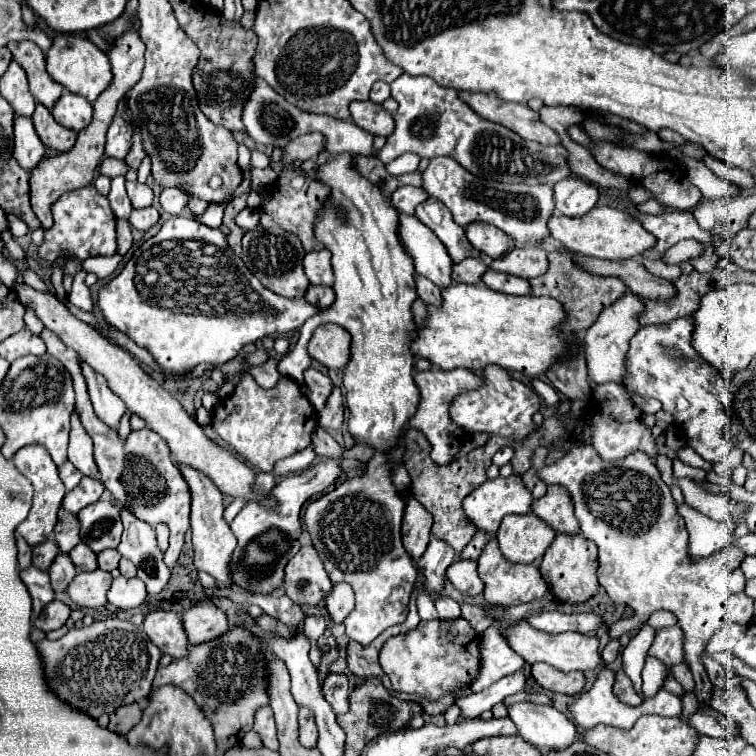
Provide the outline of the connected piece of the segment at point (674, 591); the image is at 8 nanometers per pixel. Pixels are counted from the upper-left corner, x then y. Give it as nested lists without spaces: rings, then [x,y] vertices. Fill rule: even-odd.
[[[585,442],[571,446],[567,456],[553,466],[537,470],[537,476],[547,486],[559,484],[567,488],[573,498],[581,534],[599,548],[597,578],[601,588],[605,588],[615,604],[627,604],[635,610],[627,622],[615,624],[609,636],[619,638],[623,632],[641,628],[657,610],[673,612],[685,634],[685,662],[695,678],[693,692],[699,706],[707,708],[713,684],[707,678],[701,656],[709,638],[725,624],[747,624],[753,618],[753,598],[747,598],[742,592],[745,584],[737,588],[741,594],[717,590],[717,566],[723,566],[723,562],[742,562],[745,552],[737,546],[727,546],[693,564],[687,556],[689,540],[685,520],[677,512],[671,490],[663,482],[657,466],[647,454],[641,454],[641,450],[617,462],[605,462],[593,446]]]

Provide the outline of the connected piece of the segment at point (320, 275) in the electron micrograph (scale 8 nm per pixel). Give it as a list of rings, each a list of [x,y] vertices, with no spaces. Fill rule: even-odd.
[[[329,250],[309,252],[303,260],[305,274],[313,286],[333,286],[333,266]]]

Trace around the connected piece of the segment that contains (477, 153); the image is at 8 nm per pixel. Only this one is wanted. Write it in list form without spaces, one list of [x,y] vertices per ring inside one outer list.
[[[401,74],[391,84],[391,96],[399,102],[395,118],[395,130],[387,138],[387,144],[377,154],[383,164],[393,162],[405,152],[413,152],[419,158],[451,156],[465,170],[475,176],[497,182],[525,182],[525,184],[549,184],[567,178],[567,150],[563,146],[539,146],[525,142],[509,128],[483,120],[473,112],[453,88],[443,88],[429,76]]]

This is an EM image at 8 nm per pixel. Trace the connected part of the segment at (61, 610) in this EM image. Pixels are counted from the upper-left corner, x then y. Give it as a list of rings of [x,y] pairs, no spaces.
[[[53,600],[53,602],[49,602],[49,604],[45,606],[45,610],[39,614],[39,618],[35,620],[35,626],[37,626],[39,630],[43,630],[43,632],[57,630],[57,628],[61,628],[61,626],[67,622],[69,612],[71,612],[71,608],[69,608],[67,604],[59,602],[59,600]]]

